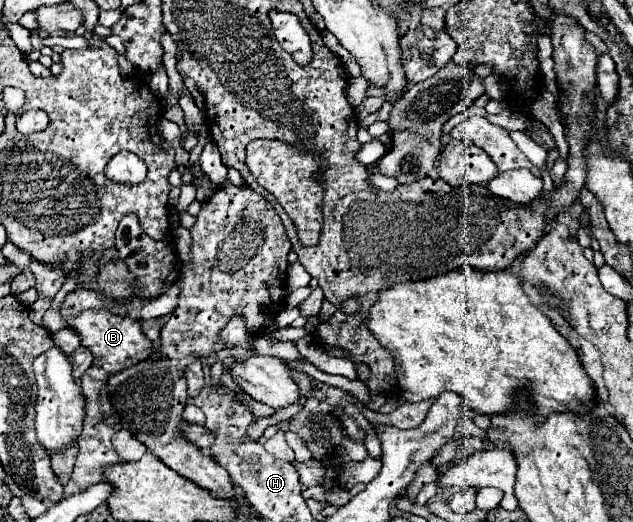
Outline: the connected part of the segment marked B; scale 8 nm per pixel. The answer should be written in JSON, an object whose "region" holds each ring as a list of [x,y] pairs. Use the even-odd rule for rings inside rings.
{"region":[[[84,311],[78,317],[70,317],[68,325],[80,333],[82,345],[92,351],[92,355],[96,357],[94,363],[104,367],[108,375],[138,365],[140,361],[148,359],[152,353],[152,341],[142,333],[142,325],[138,319],[120,317],[110,311]]]}

